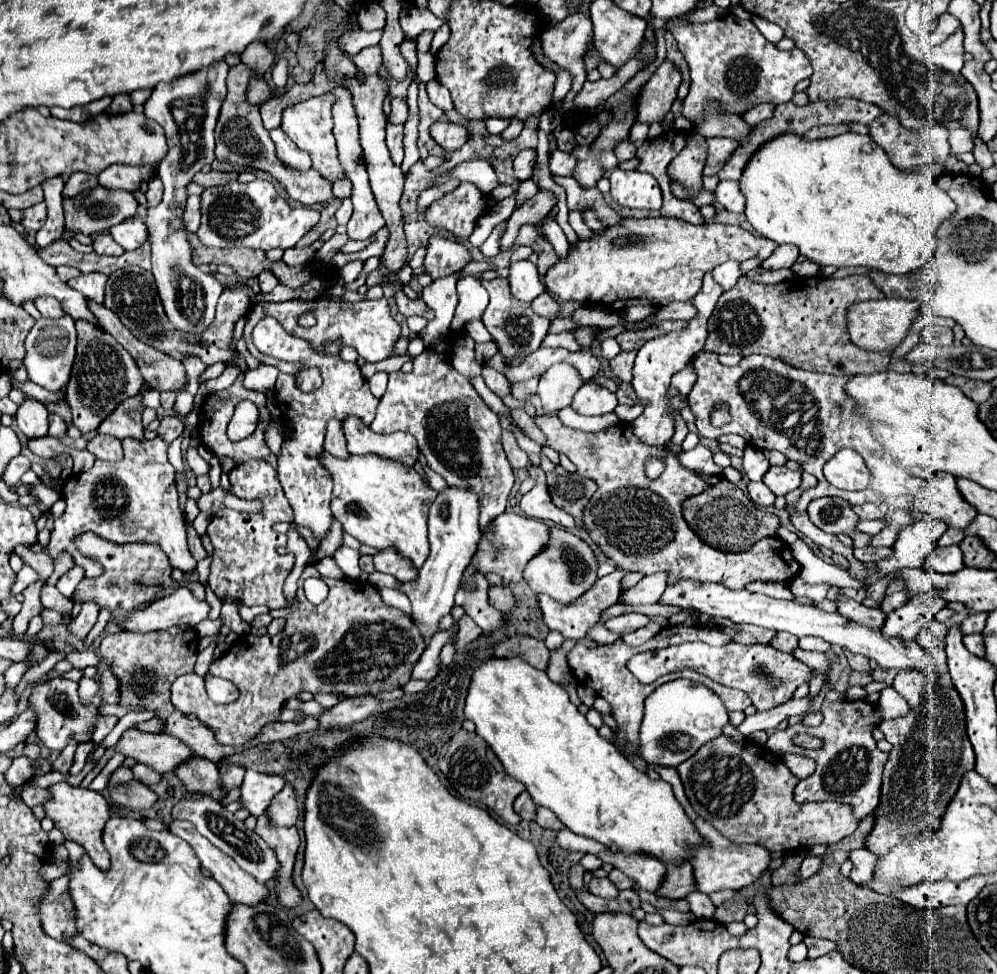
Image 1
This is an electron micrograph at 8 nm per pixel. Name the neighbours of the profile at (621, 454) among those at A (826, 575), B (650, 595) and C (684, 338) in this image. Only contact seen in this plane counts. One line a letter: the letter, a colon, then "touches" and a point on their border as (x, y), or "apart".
A: touches (795, 559)
B: touches (660, 572)
C: touches (641, 438)

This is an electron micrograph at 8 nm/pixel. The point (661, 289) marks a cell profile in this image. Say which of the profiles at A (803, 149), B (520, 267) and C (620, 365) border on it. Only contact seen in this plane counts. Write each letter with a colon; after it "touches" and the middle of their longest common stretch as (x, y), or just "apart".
A: touches (769, 239)
B: touches (543, 284)
C: apart

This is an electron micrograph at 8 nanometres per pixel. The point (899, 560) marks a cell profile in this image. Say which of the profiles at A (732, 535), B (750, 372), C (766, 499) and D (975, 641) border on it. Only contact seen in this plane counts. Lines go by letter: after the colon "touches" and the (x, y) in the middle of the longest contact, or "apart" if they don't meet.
A: apart
B: touches (940, 520)
C: apart
D: apart

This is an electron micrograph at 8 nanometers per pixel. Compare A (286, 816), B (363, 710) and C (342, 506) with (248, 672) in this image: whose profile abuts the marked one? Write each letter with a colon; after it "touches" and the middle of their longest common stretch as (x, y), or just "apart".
A: apart
B: touches (361, 694)
C: apart

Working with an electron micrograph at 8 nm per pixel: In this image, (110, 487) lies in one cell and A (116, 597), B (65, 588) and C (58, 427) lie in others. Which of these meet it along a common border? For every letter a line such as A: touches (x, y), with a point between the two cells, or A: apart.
A: touches (114, 542)
B: touches (82, 568)
C: apart

